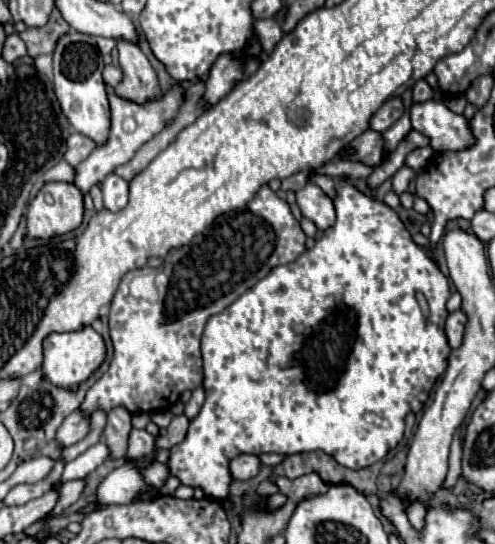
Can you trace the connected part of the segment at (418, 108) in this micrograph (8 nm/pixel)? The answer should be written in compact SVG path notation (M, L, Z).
M431 99L425 103L415 103L411 105L409 113L413 129L429 139L433 153L463 151L475 143L469 119L465 115L453 113L441 101Z

